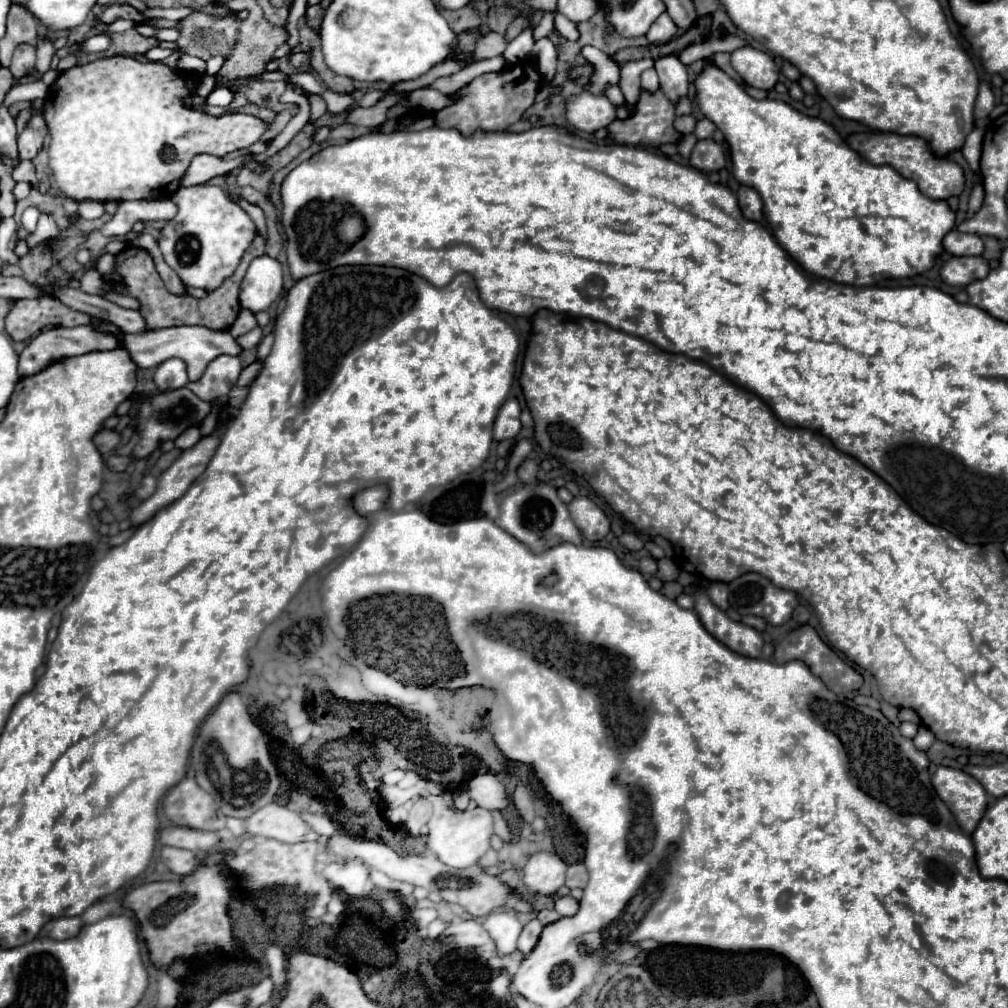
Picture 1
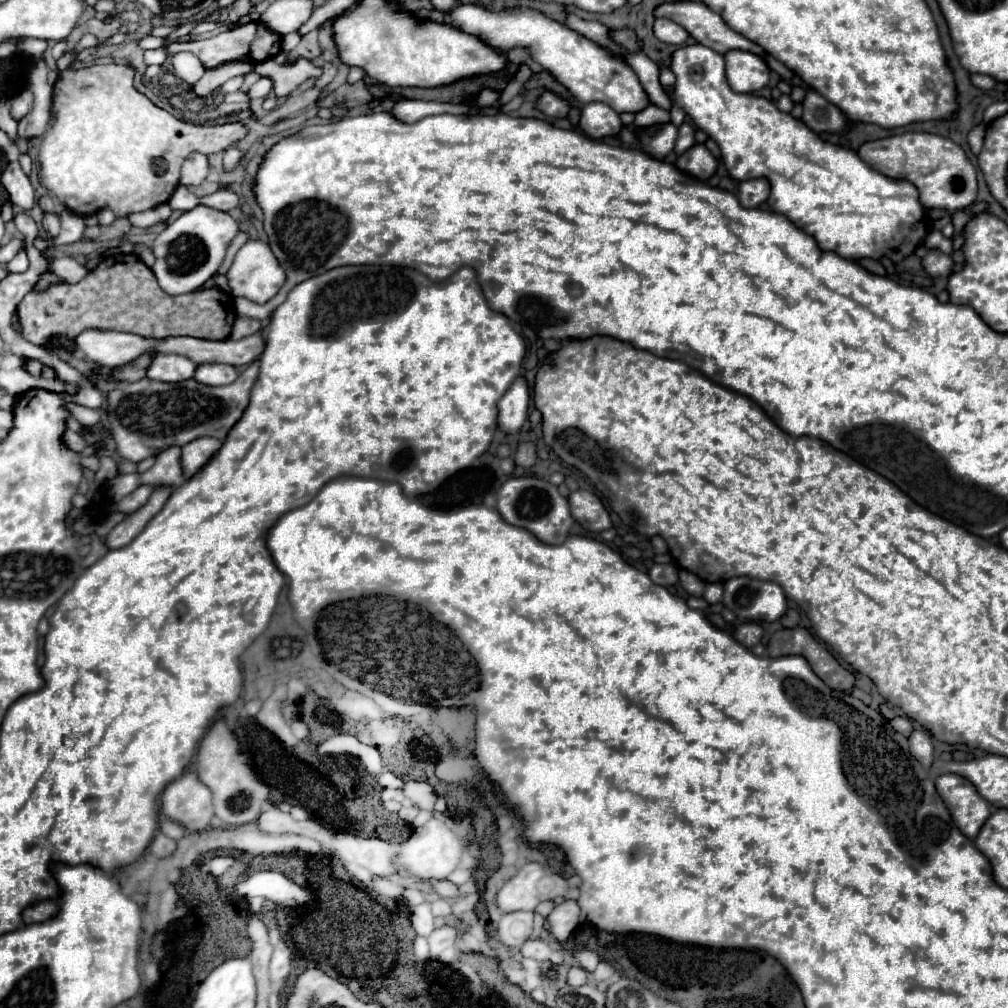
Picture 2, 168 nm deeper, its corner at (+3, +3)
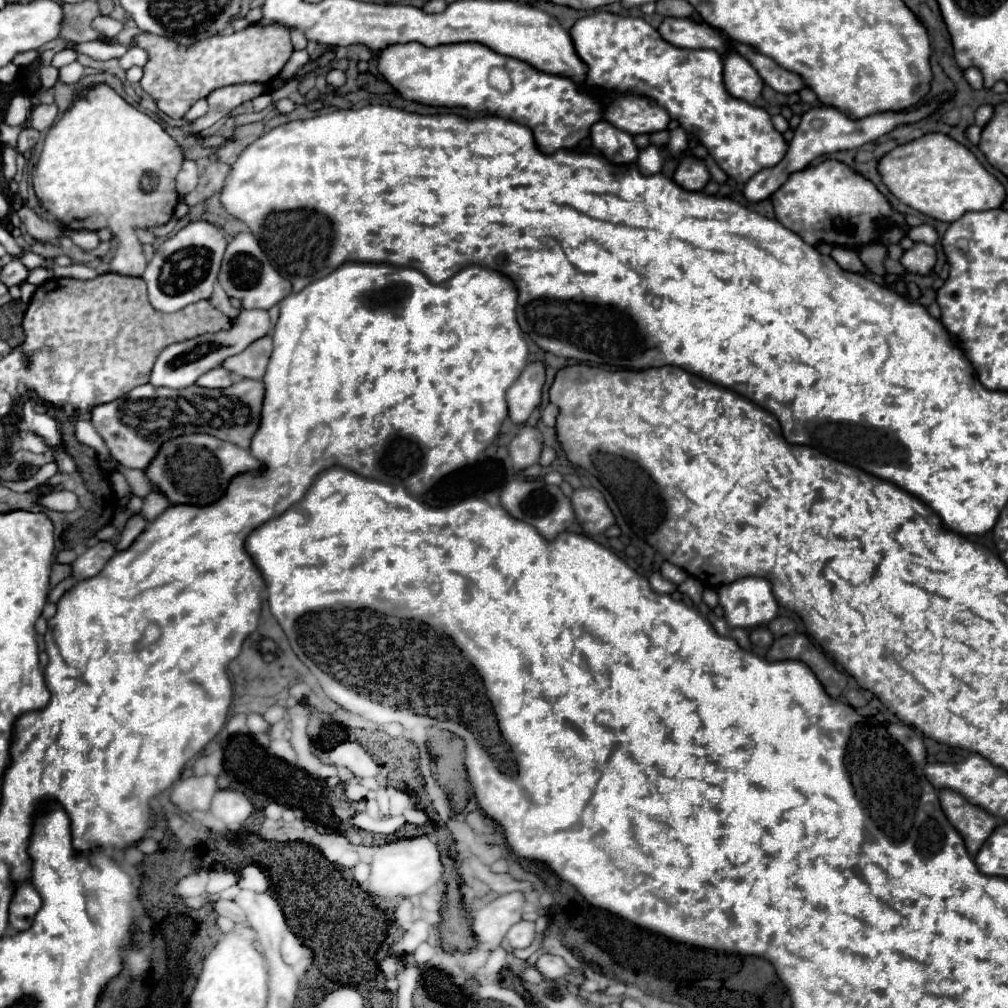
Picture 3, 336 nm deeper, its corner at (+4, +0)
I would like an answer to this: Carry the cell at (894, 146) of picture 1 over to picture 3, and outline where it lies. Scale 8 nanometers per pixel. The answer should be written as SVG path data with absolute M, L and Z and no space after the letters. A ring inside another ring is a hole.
M929 133L893 149L879 161L879 173L897 199L945 223L957 221L967 211L999 209L1007 197L999 179L995 179L965 145L943 133Z

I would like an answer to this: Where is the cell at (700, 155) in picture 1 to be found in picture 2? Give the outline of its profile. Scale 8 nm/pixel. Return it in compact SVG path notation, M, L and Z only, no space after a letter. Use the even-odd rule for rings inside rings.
M694 144L690 150L686 150L682 156L678 156L676 166L682 172L688 172L690 176L694 176L698 180L708 180L716 172L718 162L704 144Z

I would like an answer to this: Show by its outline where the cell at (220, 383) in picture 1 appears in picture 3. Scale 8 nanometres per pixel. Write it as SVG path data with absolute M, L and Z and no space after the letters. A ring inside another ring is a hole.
M217 367L217 369L207 371L203 377L199 377L197 385L207 387L207 389L223 389L223 387L233 385L233 379L231 379L231 373L227 369Z

